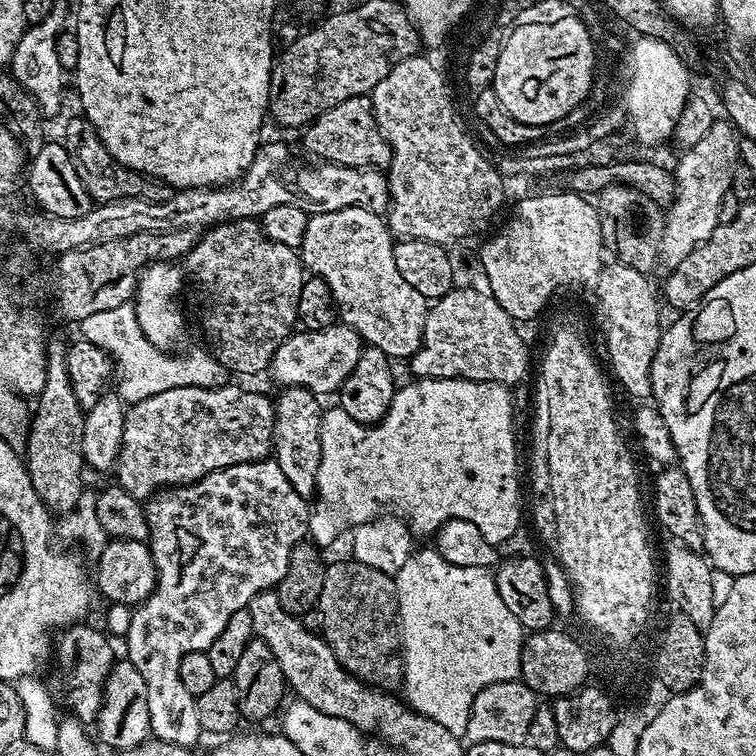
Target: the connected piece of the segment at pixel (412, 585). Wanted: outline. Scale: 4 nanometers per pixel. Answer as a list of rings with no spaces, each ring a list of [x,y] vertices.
[[[432,546],[422,549],[421,552],[420,549],[413,551],[411,558],[404,563],[396,580],[396,597],[402,609],[403,695],[406,697],[407,703],[417,712],[421,712],[426,718],[434,718],[438,722],[442,722],[442,726],[446,726],[446,730],[450,730],[450,734],[464,738],[466,737],[466,722],[470,718],[470,706],[474,702],[478,690],[482,690],[494,682],[506,682],[519,677],[526,629],[520,625],[518,618],[514,618],[514,614],[510,614],[506,602],[502,602],[502,594],[498,594],[496,577],[489,569],[478,566],[454,566],[450,562],[446,562],[446,558],[442,558]]]

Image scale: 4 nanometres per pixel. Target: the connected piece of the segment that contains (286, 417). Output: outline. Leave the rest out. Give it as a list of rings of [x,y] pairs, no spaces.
[[[285,387],[279,397],[275,397],[276,421],[272,435],[272,452],[282,466],[282,472],[290,481],[290,486],[298,495],[312,498],[317,495],[318,466],[322,462],[322,438],[320,437],[321,401],[308,388]]]

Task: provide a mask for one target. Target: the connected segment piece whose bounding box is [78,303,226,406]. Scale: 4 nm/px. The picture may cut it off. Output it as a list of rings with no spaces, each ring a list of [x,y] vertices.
[[[131,303],[114,306],[114,310],[90,314],[90,318],[79,321],[78,328],[83,339],[94,342],[94,346],[111,356],[118,380],[120,376],[118,395],[125,405],[137,404],[142,402],[142,398],[150,398],[154,394],[162,394],[162,390],[174,390],[178,386],[218,388],[225,383],[224,365],[207,351],[172,356],[176,354],[163,348],[155,348],[146,338],[146,334],[142,334],[135,307]]]

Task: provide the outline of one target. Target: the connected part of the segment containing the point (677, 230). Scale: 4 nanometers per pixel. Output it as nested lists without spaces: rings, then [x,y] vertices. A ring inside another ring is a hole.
[[[716,118],[699,141],[680,152],[680,161],[674,167],[676,193],[664,213],[664,229],[658,257],[665,269],[671,270],[694,250],[697,244],[706,242],[710,234],[721,224],[722,198],[732,191],[732,171],[740,156],[741,137],[727,119]]]

